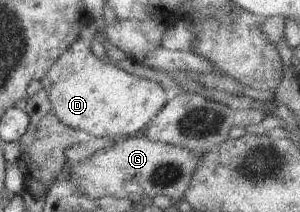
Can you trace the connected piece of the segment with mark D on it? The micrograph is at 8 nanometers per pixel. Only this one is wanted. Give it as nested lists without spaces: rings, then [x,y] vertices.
[[[92,21],[41,80],[53,112],[64,125],[87,133],[90,138],[117,140],[143,134],[172,94],[158,82],[128,74],[95,56],[90,45],[96,34],[97,26]]]

